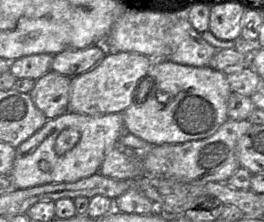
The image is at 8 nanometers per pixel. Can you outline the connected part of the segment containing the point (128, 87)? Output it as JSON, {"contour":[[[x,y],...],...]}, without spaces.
{"contour":[[[109,51],[91,70],[71,79],[67,111],[82,115],[122,113],[134,102],[134,93],[152,63],[151,58],[135,52]]]}

